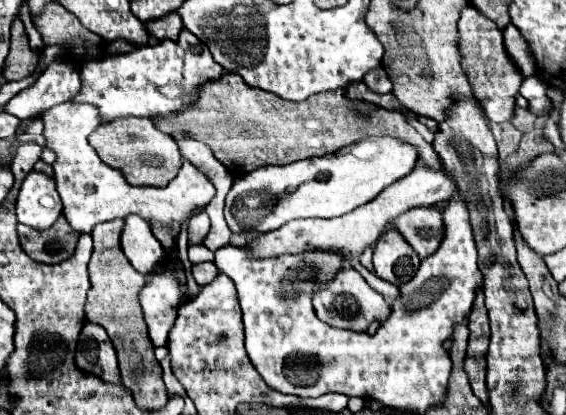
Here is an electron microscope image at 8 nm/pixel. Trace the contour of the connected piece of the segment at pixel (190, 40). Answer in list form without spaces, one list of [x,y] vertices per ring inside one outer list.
[[[183,30],[179,40],[163,40],[147,44],[123,56],[103,56],[81,64],[83,88],[73,102],[89,102],[99,108],[103,122],[127,116],[169,116],[189,108],[197,90],[213,80],[219,80],[225,70],[215,64],[209,48],[191,32]]]

